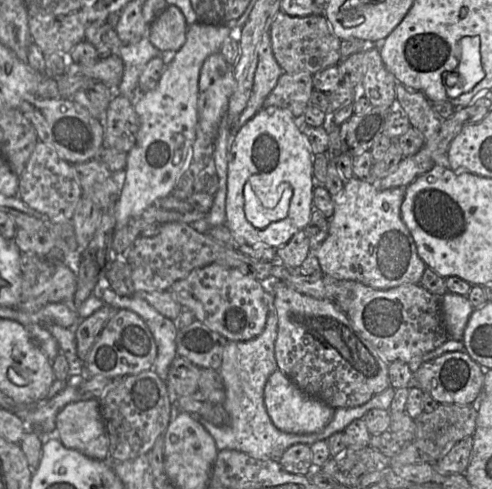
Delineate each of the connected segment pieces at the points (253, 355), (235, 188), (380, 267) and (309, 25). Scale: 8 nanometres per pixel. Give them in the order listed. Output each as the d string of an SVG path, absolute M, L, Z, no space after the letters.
M272 308L268 314L266 325L262 333L247 341L227 341L222 356L222 364L218 370L225 387L226 399L222 404L229 413L231 422L227 426L217 427L196 416L198 421L214 438L218 450L237 450L260 460L277 460L286 449L295 444L313 445L317 441L325 440L336 432L342 432L354 420L361 419L371 409L389 410L395 395L395 388L389 386L379 394L373 396L367 403L358 407L334 408L334 414L326 427L316 433L292 434L279 430L269 417L264 403L264 388L269 376L278 368L275 358L275 342L278 334L278 317Z
M263 107L255 116L247 121L238 131L232 147L228 152L228 175L227 175L227 197L226 197L226 223L232 235L240 244L254 245L264 243L274 248L285 245L293 235L306 228L314 208L314 188L316 186L313 177L314 155L311 152L310 143L294 122L294 117L287 111L278 107Z
M353 176L344 184L339 194L331 196L335 211L329 218L328 236L322 245L313 251L323 274L339 280L357 281L377 290L420 283L427 266L418 255L413 237L401 218L405 188L376 189L368 181Z
M280 11L269 30L274 57L285 73L308 72L311 75L341 62L339 39L324 14L290 16Z

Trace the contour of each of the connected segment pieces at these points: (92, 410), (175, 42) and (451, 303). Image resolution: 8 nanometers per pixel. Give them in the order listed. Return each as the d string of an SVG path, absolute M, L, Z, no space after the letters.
M96 398L71 402L60 410L55 435L66 448L94 460L111 461L108 434Z
M167 5L149 26L151 43L162 52L177 52L186 41L188 25L182 11Z
M448 291L440 298L440 305L448 338L461 340L474 307L467 296Z

